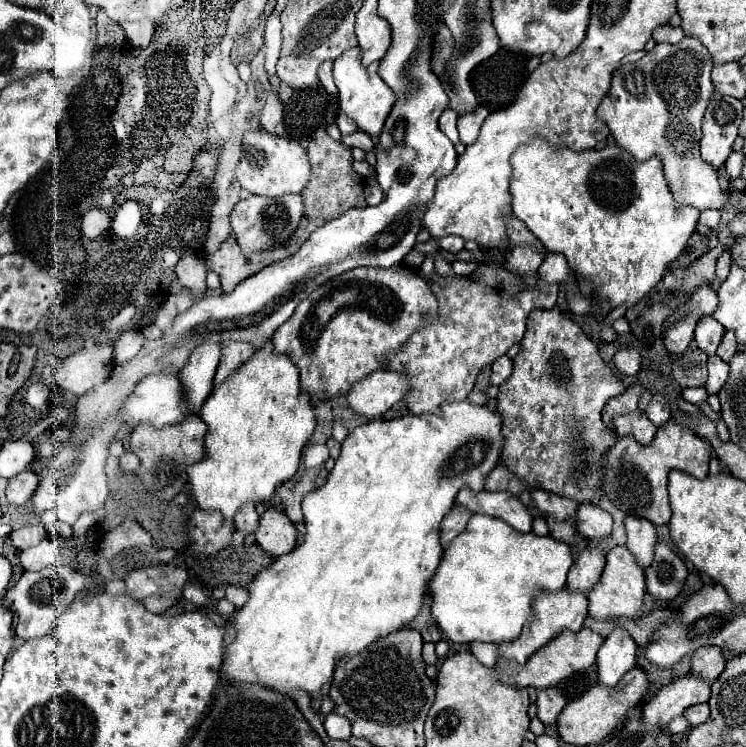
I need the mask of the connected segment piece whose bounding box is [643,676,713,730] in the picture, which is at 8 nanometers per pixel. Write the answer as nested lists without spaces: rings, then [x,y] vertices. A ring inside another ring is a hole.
[[[681,676],[669,686],[661,688],[645,706],[643,722],[647,730],[663,730],[669,720],[681,716],[693,704],[705,704],[711,698],[711,680],[701,676]]]

